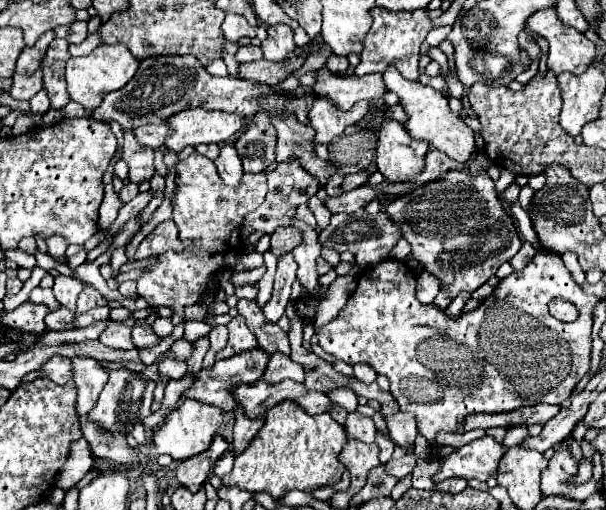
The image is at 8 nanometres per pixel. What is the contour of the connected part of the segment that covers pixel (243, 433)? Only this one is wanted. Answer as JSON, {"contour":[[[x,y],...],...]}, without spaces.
{"contour":[[[238,406],[238,410],[234,412],[236,414],[236,424],[234,424],[234,450],[236,454],[240,454],[246,444],[250,444],[250,440],[256,436],[256,432],[260,430],[260,426],[264,424],[264,418],[246,418],[246,414],[242,414],[242,406]]]}

